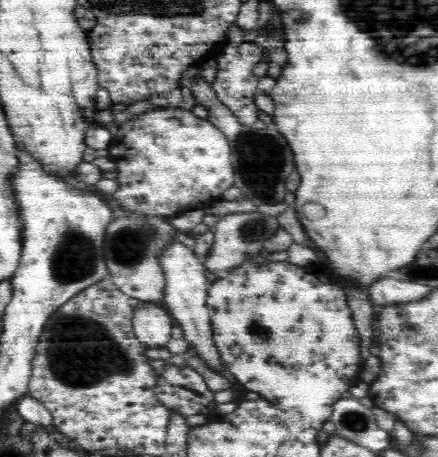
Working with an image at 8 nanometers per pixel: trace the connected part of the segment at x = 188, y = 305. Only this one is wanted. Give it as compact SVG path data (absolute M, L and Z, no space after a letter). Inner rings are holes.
M175 240L168 243L166 249L158 255L166 277L166 289L164 289L162 300L166 303L174 322L182 328L183 337L190 343L190 346L207 362L208 367L226 375L227 371L220 359L220 352L214 345L210 314L206 309L207 289L210 282L206 279L205 265L201 265L196 256L193 247L188 242L180 243Z

